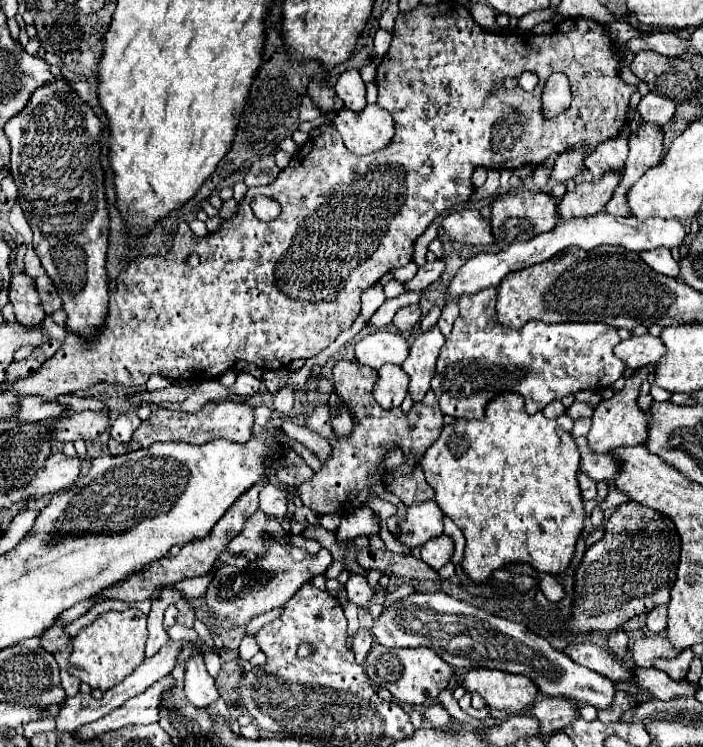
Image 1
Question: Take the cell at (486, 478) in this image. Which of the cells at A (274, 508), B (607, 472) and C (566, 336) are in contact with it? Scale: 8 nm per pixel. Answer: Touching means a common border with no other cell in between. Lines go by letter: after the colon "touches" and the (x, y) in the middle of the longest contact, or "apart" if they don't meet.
A: apart
B: touches (579, 453)
C: touches (498, 395)

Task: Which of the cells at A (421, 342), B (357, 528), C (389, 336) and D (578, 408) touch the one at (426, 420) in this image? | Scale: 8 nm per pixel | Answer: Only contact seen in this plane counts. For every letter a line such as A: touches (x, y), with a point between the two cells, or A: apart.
A: touches (422, 397)
B: touches (354, 508)
C: touches (365, 364)
D: apart

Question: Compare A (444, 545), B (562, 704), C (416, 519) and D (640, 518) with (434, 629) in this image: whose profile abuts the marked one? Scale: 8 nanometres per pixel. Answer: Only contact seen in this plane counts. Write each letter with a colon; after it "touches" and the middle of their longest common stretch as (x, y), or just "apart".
A: apart
B: touches (560, 696)
C: apart
D: apart

